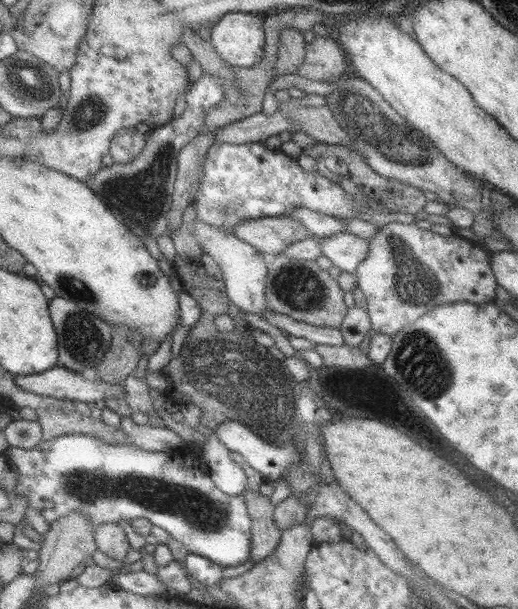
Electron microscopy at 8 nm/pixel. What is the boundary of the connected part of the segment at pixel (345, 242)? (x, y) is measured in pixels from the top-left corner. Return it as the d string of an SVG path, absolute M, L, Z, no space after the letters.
M345 231L336 232L323 238L313 234L309 234L309 236L316 237L320 254L326 256L332 265L342 272L351 274L354 273L368 249L367 240Z

